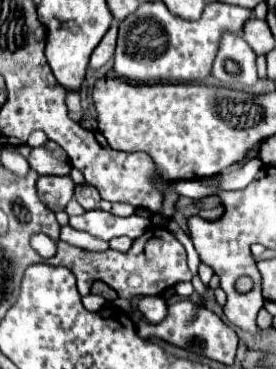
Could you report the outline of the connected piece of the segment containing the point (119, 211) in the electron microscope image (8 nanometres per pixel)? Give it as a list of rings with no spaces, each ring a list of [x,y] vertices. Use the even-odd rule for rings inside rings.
[[[103,200],[103,202],[99,204],[99,208],[111,212],[111,214],[115,214],[115,216],[131,216],[131,214],[135,214],[135,208],[131,208],[129,204],[111,204],[111,202],[105,202],[105,200]]]

